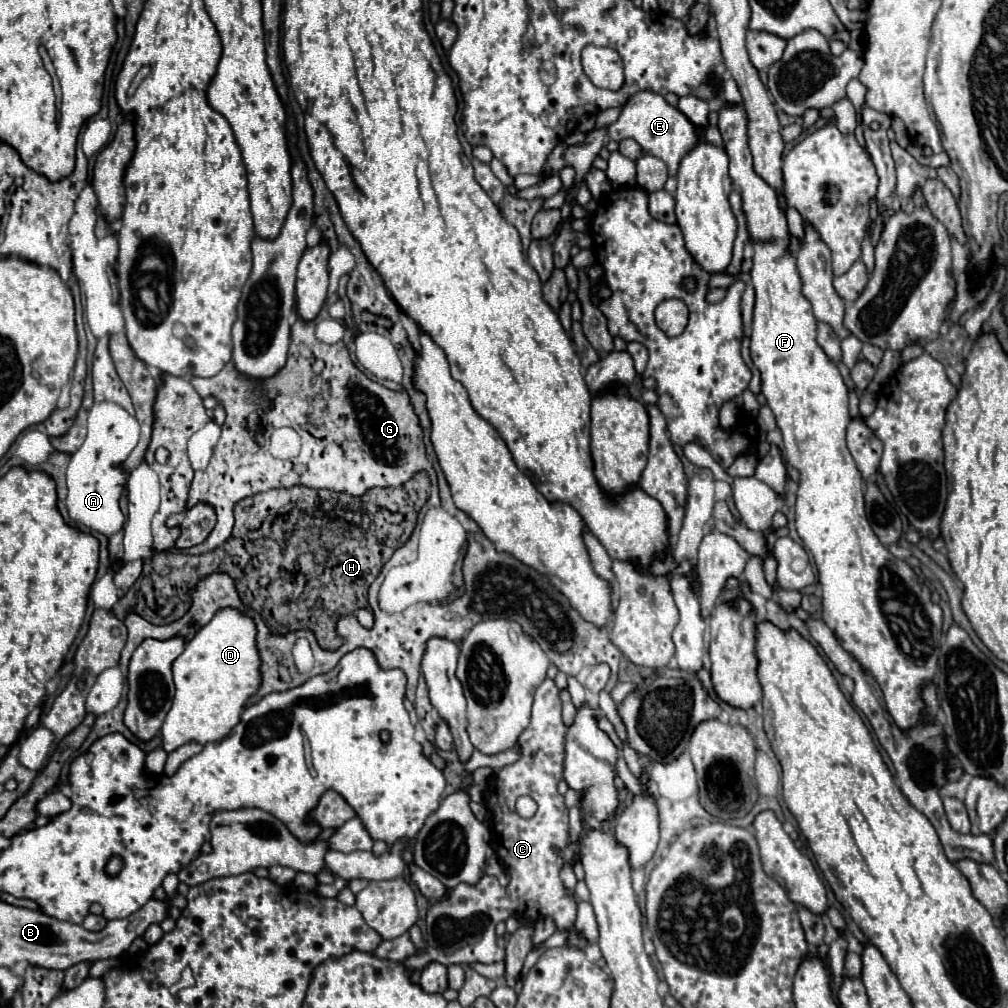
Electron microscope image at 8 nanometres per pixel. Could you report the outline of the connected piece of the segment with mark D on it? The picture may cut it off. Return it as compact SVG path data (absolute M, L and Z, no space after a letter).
M221 609L201 631L185 645L185 651L173 663L173 681L175 681L175 697L173 707L169 709L165 723L161 727L161 745L167 753L181 747L187 741L219 741L239 723L241 711L247 699L259 689L261 673L259 673L259 653L255 647L255 623L253 619L241 615L237 609Z

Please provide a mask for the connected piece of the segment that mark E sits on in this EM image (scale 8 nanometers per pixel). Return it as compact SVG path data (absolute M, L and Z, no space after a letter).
M639 91L635 95L631 95L625 103L625 109L621 109L619 119L607 127L607 135L613 141L623 141L623 139L635 139L639 143L639 147L643 149L643 153L659 157L661 161L667 163L669 167L669 175L675 177L681 159L699 143L699 141L707 141L713 145L723 147L723 139L721 133L715 125L707 125L705 131L697 129L677 107L669 105L665 101L665 97L653 93L653 91Z

